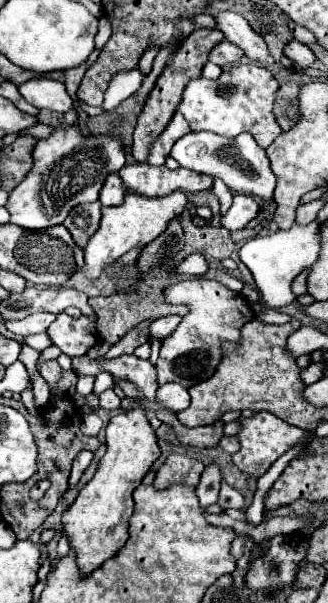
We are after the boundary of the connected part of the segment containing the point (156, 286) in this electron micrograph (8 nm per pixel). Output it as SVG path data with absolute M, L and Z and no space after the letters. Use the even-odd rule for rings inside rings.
M173 219L169 223L169 229L153 239L139 257L139 269L143 271L143 279L139 281L137 289L133 293L117 293L111 297L93 297L89 299L89 305L93 307L95 315L97 315L97 331L101 341L115 345L121 341L121 337L125 333L129 333L133 327L137 327L141 321L149 319L149 317L165 317L165 315L187 315L187 307L179 307L179 305L171 305L165 303L163 291L171 285L175 285L179 281L179 277L175 275L175 271L171 269L171 263L175 259L175 255L183 249L183 229L181 229L181 219Z

